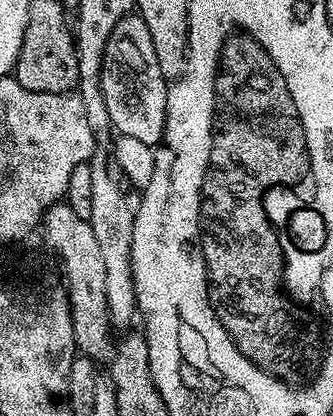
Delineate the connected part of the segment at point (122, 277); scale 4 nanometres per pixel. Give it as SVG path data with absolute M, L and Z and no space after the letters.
M103 145L96 146L88 159L92 174L92 212L88 219L90 228L100 245L100 254L104 259L106 297L109 302L109 317L112 326L120 331L126 330L131 321L138 316L135 282L132 280L132 237L135 224L135 212L123 196L123 187L109 176L111 165L110 150Z

